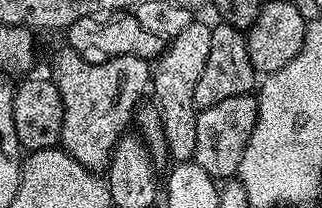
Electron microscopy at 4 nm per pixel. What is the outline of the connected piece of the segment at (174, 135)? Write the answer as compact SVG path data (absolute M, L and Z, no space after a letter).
M195 19L179 35L168 38L164 53L156 58L151 69L151 97L161 112L166 154L174 162L192 161L195 155L195 123L199 112L195 103L195 86L203 67L207 67L207 55L211 52L211 28L201 19Z

